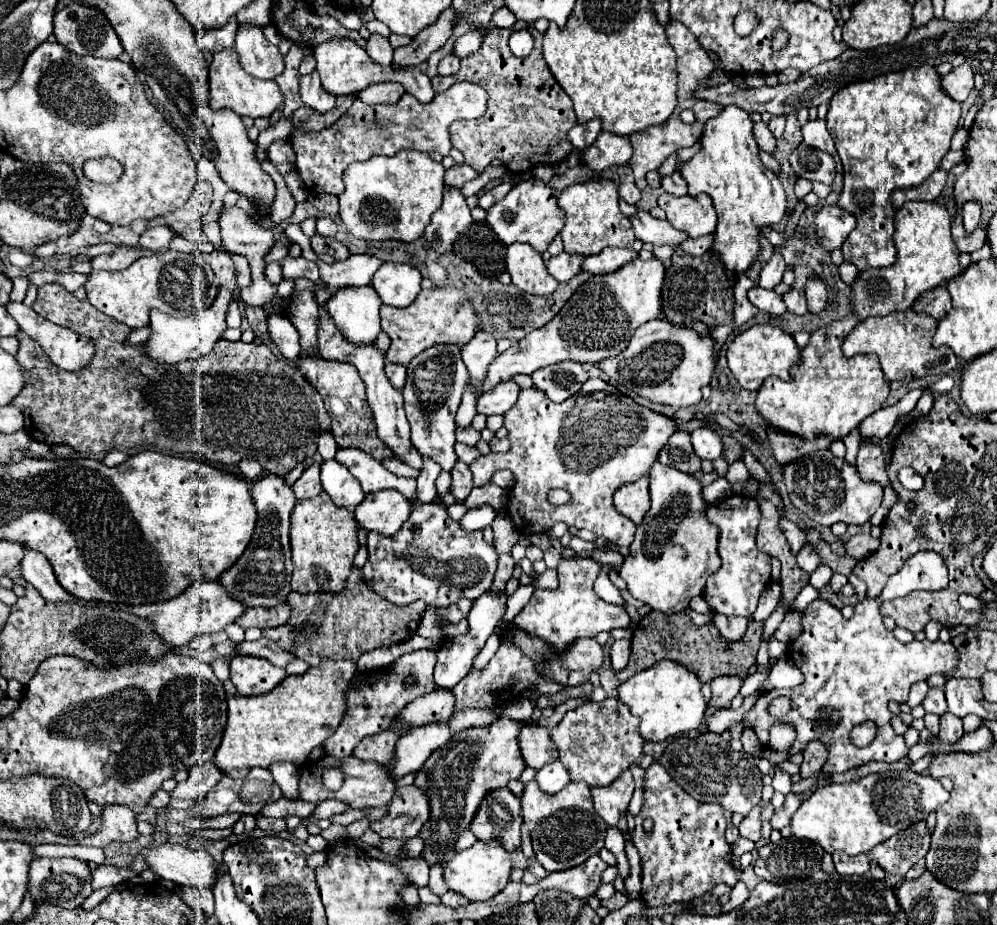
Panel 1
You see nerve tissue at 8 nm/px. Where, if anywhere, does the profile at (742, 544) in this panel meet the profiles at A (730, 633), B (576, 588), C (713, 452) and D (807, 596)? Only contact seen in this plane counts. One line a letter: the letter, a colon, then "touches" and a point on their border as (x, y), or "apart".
A: touches (731, 615)
B: apart
C: apart
D: apart

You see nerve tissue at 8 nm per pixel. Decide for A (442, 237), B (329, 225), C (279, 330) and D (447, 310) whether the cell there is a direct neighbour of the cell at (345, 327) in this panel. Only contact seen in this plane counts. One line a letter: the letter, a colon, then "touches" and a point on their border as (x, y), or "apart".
A: apart
B: apart
C: apart
D: touches (379, 316)

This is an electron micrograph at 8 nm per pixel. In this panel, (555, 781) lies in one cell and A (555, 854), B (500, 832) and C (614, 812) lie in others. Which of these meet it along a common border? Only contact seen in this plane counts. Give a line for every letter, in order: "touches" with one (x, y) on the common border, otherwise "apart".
A: touches (547, 791)
B: apart
C: apart

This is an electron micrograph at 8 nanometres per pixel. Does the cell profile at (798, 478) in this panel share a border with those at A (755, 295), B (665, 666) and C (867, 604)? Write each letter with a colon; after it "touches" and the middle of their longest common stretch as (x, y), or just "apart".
A: apart
B: apart
C: apart

